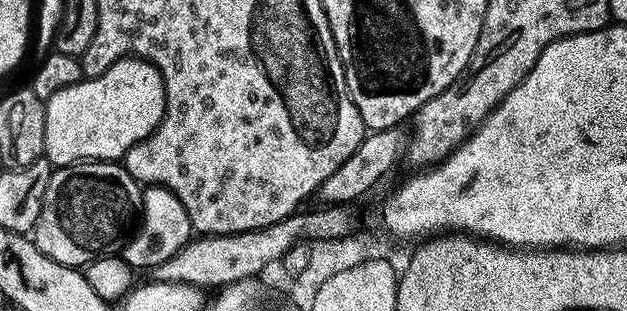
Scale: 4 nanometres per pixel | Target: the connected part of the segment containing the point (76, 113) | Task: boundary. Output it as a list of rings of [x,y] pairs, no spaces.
[[[135,58],[120,59],[102,77],[81,79],[66,89],[58,89],[44,103],[44,155],[53,168],[70,167],[85,161],[120,161],[136,143],[148,138],[162,121],[166,89],[156,68]]]

